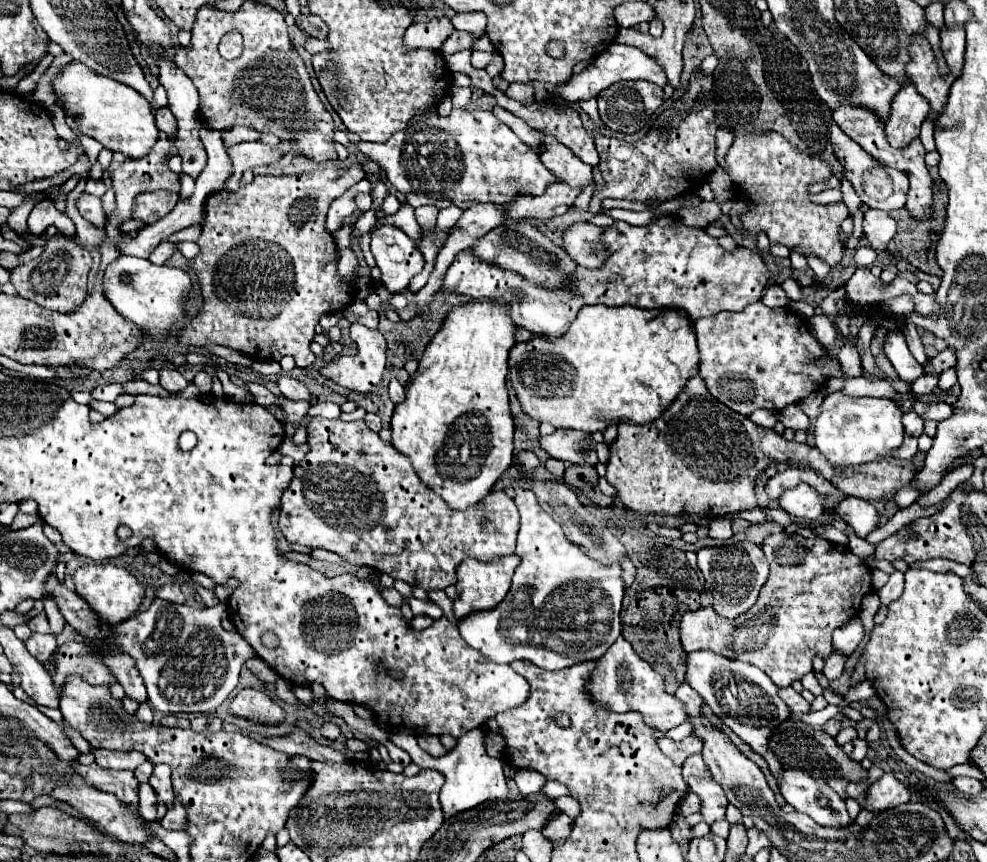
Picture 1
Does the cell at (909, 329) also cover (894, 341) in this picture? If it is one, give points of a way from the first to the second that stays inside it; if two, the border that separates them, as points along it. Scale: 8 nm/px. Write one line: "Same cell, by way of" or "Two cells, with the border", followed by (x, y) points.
Two cells, with the border (901, 327), (903, 335), (905, 335), (909, 351), (912, 353), (913, 357), (921, 365), (923, 365)

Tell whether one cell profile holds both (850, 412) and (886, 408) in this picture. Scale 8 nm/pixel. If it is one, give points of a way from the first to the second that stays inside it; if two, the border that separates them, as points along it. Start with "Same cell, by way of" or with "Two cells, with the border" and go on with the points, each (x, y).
Same cell, by way of (867, 410)

